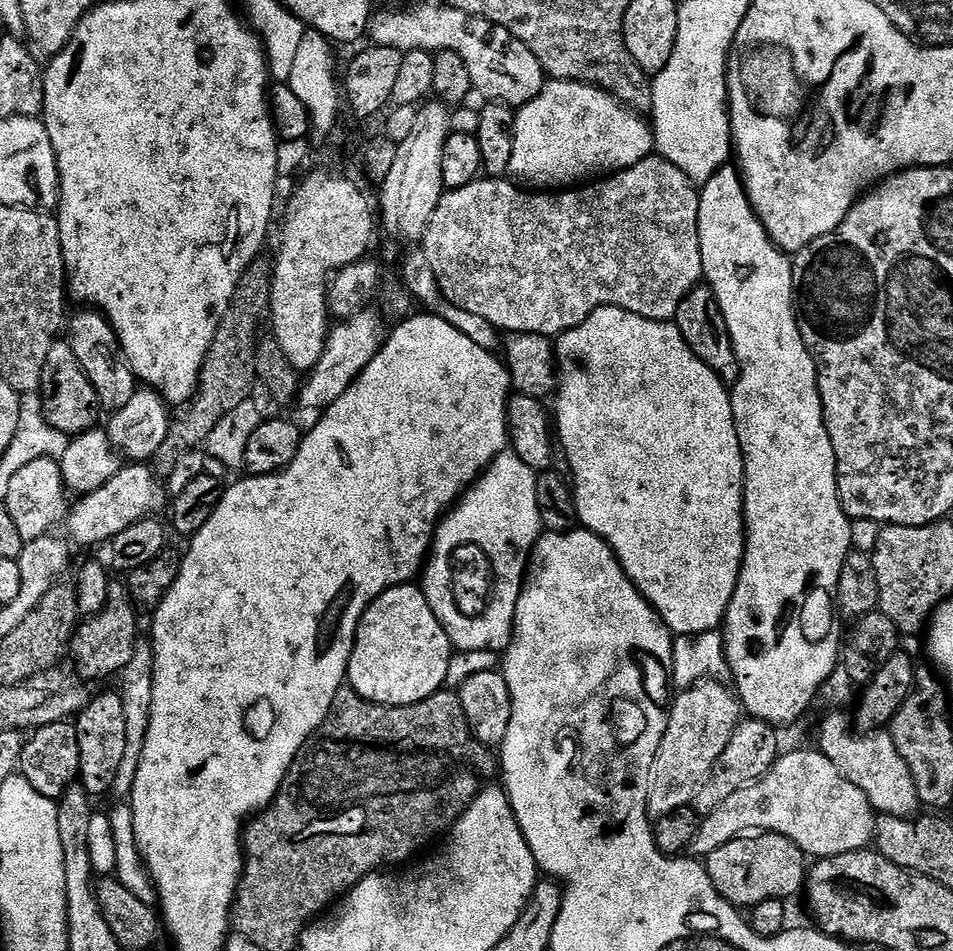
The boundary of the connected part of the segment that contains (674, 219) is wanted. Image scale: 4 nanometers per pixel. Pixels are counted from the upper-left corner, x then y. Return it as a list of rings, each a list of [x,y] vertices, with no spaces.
[[[659,154],[650,155],[634,166],[605,175],[595,182],[573,187],[571,190],[525,190],[508,178],[477,178],[466,186],[445,191],[440,197],[437,209],[434,210],[422,237],[422,249],[437,276],[442,296],[454,306],[488,319],[497,330],[503,330],[505,333],[537,332],[549,338],[556,338],[561,332],[569,332],[570,329],[576,328],[596,308],[606,306],[630,310],[630,314],[638,314],[642,318],[671,321],[681,301],[686,298],[686,294],[690,294],[692,288],[701,283],[704,274],[698,238],[699,205],[700,193],[697,185],[692,183],[689,176],[682,174],[678,166],[674,166]]]

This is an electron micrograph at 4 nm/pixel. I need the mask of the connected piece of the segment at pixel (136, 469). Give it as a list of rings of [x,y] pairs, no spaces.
[[[140,462],[121,467],[120,472],[106,486],[81,495],[68,516],[68,532],[80,544],[100,544],[122,534],[126,526],[156,514],[164,504],[164,488],[155,471]]]

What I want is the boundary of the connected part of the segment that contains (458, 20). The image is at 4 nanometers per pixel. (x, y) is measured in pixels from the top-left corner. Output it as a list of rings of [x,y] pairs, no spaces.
[[[412,4],[393,12],[377,11],[370,20],[371,43],[406,53],[422,50],[433,54],[452,50],[466,62],[472,87],[488,102],[519,106],[530,102],[544,89],[546,73],[532,51],[504,28],[492,27],[480,16],[467,16],[462,10],[436,4]]]

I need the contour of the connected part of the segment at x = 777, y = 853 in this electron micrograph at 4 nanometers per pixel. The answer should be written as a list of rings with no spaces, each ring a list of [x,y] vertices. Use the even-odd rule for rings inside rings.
[[[762,832],[737,836],[736,839],[718,846],[718,850],[714,850],[706,858],[706,867],[708,877],[714,882],[722,899],[735,904],[737,909],[750,910],[758,902],[784,900],[789,898],[788,896],[794,895],[799,888],[801,891],[806,882],[806,863],[804,864],[804,860],[806,861],[805,852],[794,842],[790,842],[790,838],[779,836],[776,832]]]

